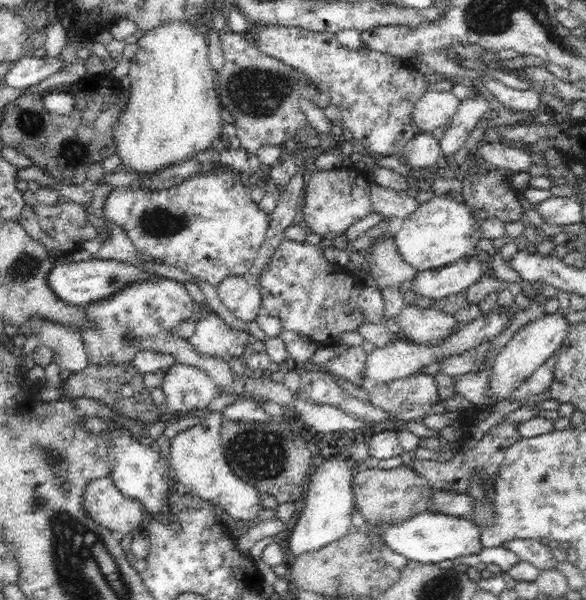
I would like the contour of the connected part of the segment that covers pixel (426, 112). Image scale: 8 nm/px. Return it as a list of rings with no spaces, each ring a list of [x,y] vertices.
[[[426,91],[417,99],[411,114],[413,125],[419,129],[419,133],[433,133],[439,127],[446,126],[451,123],[453,116],[457,113],[458,106],[462,100],[457,99],[455,95],[449,91]]]

